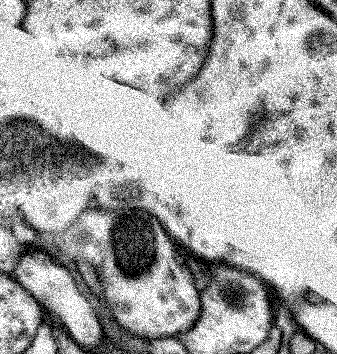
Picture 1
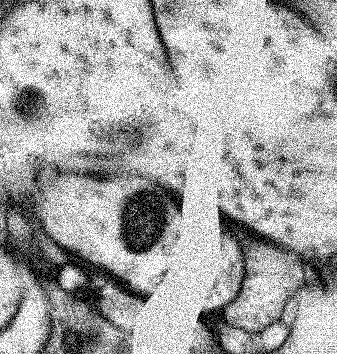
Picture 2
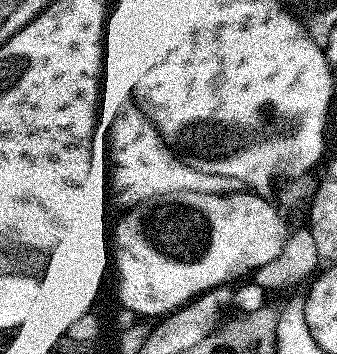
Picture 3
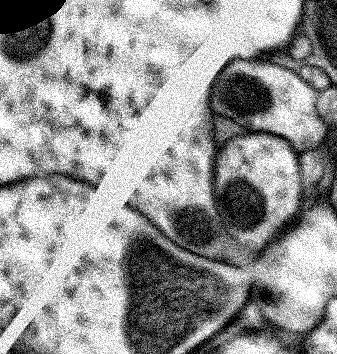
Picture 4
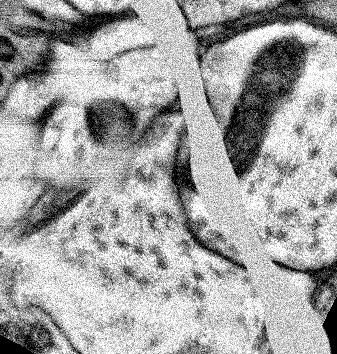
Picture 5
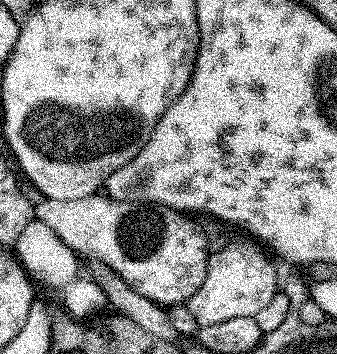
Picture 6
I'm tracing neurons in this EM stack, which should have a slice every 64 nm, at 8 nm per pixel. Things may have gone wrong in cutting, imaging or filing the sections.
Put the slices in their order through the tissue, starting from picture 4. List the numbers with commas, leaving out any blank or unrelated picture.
4, 1, 6, 5, 3, 2

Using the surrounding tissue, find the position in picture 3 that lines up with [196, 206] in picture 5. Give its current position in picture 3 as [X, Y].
[173, 117]

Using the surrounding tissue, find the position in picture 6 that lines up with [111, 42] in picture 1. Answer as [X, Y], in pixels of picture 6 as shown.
[114, 59]

